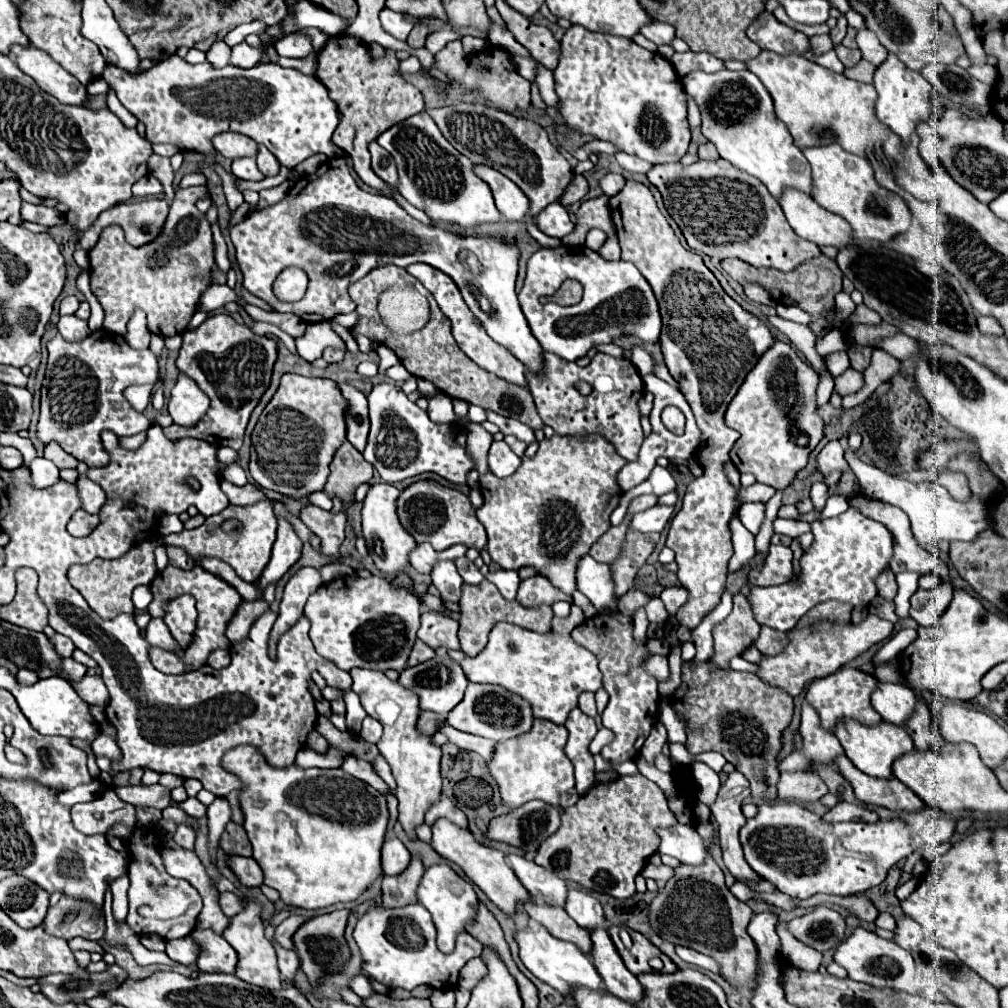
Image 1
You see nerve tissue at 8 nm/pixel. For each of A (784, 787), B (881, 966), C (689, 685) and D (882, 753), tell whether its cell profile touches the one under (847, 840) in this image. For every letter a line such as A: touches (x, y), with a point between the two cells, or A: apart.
A: touches (792, 800)
B: apart
C: touches (767, 800)
D: apart

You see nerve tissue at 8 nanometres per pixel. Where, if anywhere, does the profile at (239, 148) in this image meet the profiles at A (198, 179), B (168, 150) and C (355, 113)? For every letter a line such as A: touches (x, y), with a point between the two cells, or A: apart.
A: apart
B: apart
C: apart

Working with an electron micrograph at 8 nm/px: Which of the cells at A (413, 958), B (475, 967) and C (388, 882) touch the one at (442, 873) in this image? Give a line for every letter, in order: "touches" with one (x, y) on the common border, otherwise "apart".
A: touches (436, 931)
B: apart
C: touches (417, 885)

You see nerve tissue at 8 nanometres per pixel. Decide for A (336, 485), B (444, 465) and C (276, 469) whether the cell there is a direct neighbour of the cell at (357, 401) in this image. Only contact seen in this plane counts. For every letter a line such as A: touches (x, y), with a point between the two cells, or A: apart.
A: touches (352, 446)
B: touches (369, 423)
C: touches (344, 411)

